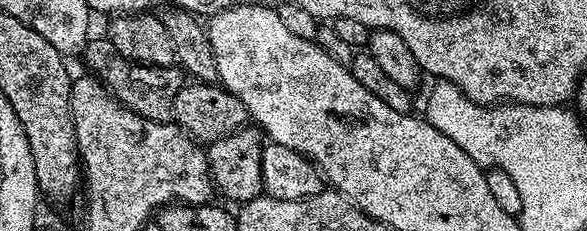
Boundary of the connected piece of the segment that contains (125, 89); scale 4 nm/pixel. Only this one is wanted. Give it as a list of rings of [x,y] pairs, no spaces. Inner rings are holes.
[[[88,38],[87,48],[81,52],[81,59],[87,62],[86,70],[98,79],[114,98],[133,113],[143,115],[146,119],[152,119],[158,123],[172,122],[174,99],[179,90],[185,86],[184,72],[175,65],[146,67],[144,63],[131,63],[125,57],[121,57],[121,53],[117,53],[117,49],[110,39],[95,38]]]

